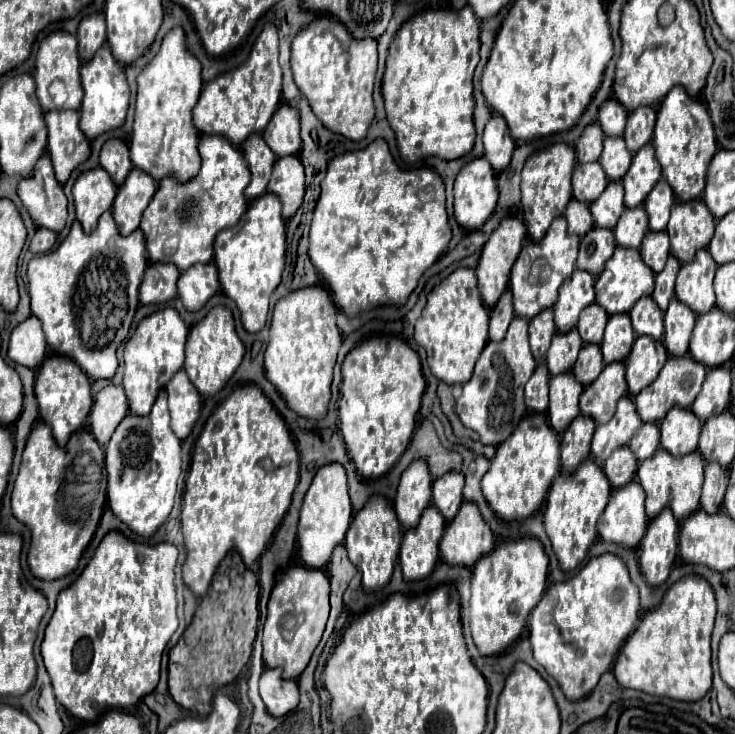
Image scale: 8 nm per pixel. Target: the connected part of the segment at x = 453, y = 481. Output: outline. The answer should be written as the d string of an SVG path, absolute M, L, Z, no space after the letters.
M448 472L440 476L432 484L432 504L440 510L446 520L452 520L462 504L462 488L464 488L464 474Z

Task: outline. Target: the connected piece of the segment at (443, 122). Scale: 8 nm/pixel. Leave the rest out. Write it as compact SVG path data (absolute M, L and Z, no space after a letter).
M464 6L462 10L426 10L412 16L398 32L390 44L390 54L386 60L386 72L382 80L382 96L386 102L386 116L396 134L400 156L408 162L420 160L424 156L438 156L444 160L454 160L468 154L474 146L474 96L472 96L472 76L478 64L480 48L480 22L474 18L474 10Z

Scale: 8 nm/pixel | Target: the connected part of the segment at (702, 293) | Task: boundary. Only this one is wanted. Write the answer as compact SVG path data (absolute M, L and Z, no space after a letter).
M706 248L698 250L694 262L682 262L676 278L676 298L688 304L696 314L708 312L714 304L714 274L718 264Z

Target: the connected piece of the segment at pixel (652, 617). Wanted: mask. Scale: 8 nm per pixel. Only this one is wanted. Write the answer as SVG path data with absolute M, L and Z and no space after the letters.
M690 574L674 582L662 602L648 610L638 628L626 638L614 662L614 676L620 686L652 696L666 696L684 702L700 700L712 684L710 636L716 616L714 590L706 578Z

